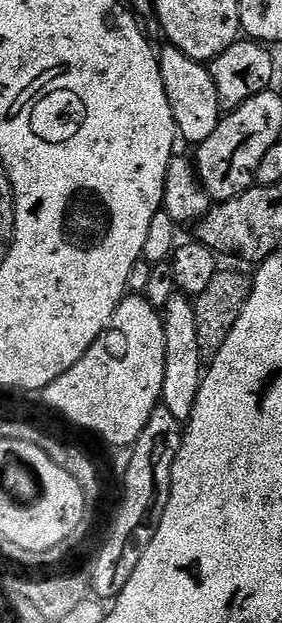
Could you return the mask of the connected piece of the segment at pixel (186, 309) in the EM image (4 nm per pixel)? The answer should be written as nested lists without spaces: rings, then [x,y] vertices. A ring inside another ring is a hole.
[[[178,292],[167,300],[163,311],[165,324],[165,379],[161,402],[169,409],[169,414],[180,424],[188,423],[199,396],[203,377],[203,361],[198,345],[198,333],[195,326],[195,306],[186,295]]]

